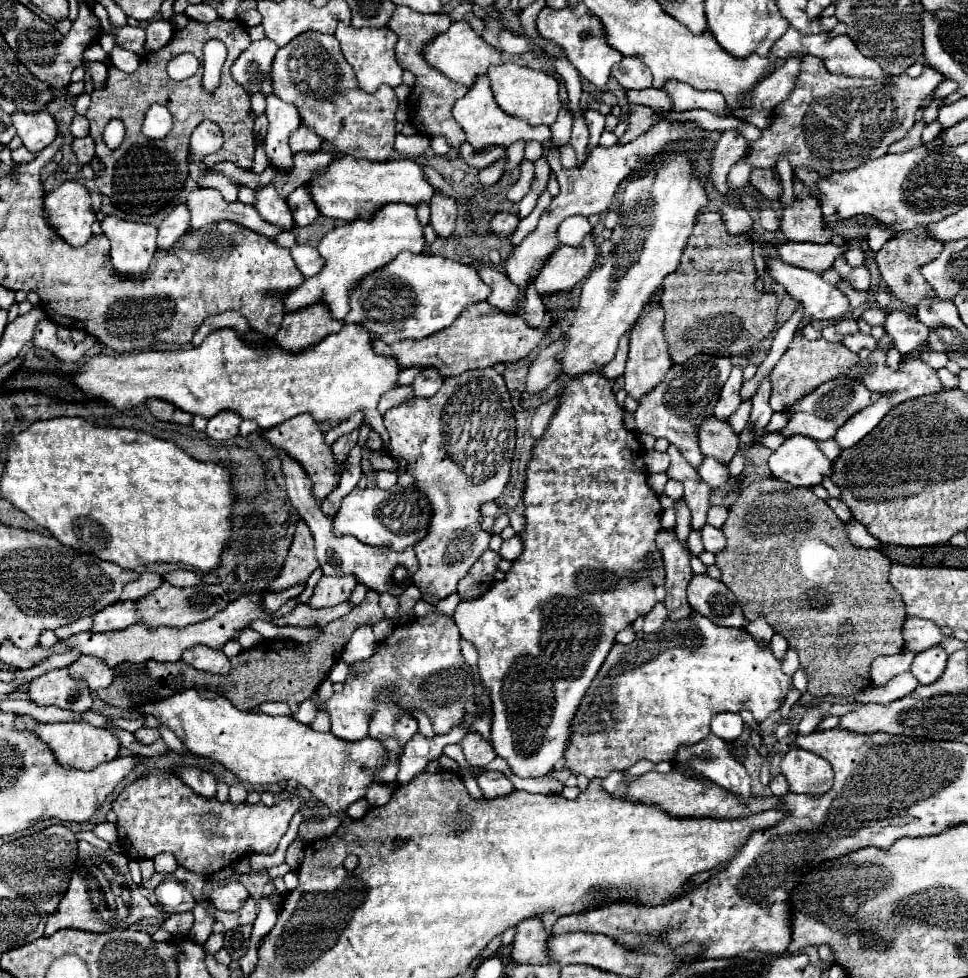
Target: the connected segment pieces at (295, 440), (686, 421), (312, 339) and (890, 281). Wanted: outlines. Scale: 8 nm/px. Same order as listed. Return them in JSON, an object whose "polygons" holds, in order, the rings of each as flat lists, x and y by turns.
{"polygons":[[[299,415,299,417,293,417,273,429,265,429,263,433,263,439,273,445,275,449,287,453,291,459,295,459,307,473,307,477,311,479,311,485,313,485,313,495,317,501,325,499,333,487,337,485,337,473,341,473,343,467,337,467,335,465,335,459,333,459,333,453,331,453,331,447,325,445,323,441,323,431,319,429,317,421,311,417,311,415]],[[693,355,685,363,673,363,665,379,647,395,641,397,641,403,635,411,635,425,639,431,651,433,653,437,665,437,671,445,675,445,683,457,699,467,703,455,697,447,697,439,693,439,693,431,701,419,711,417,713,403,717,403,717,395,725,385,731,371,731,361,713,355]],[[323,301,307,305,303,309,295,309,285,313,279,333,275,335,281,347,289,347,289,351,299,351,301,347,309,347,323,339,325,335,341,331,343,321,331,317,329,307]],[[917,225,917,229,909,231,907,235,895,231,895,237,891,237,881,247,881,251,877,251,877,265,879,265,881,277,883,277,889,293,911,309,915,309,923,299,937,299,937,293,933,291,933,287,923,279,921,267,925,263,933,261,941,253,945,243,935,237,929,237,925,229,927,229,927,225]]]}

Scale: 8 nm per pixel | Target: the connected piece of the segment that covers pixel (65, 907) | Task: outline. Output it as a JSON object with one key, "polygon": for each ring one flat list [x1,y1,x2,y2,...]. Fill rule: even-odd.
{"polygon":[[79,841,79,859,73,871,67,893,59,907,47,917,45,935,53,935,59,929,81,929,93,933,105,933,111,929,127,929,129,925,145,917,163,917,163,911,145,899,141,887,133,883,129,873,129,857,125,853,103,851,85,841]]}

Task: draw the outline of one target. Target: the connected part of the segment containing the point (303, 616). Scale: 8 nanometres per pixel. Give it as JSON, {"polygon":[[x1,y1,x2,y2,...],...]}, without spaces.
{"polygon":[[349,599,339,603,339,605,321,607,321,609,315,609,309,603,301,603,289,615,285,615,285,617,273,621,273,623,275,625,301,625,301,627,305,627,305,625,321,625,323,627,329,621,347,615,351,609,353,609,353,603]]}

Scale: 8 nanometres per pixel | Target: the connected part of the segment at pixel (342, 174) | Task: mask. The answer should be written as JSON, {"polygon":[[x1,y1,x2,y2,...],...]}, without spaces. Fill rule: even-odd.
{"polygon":[[349,155,335,157,325,171,313,173,305,187,309,189,321,215,341,221,353,221,359,215,369,217,373,211,387,203,411,203,411,205,417,205,419,201,429,203,429,199,435,193,435,189,425,181,421,165,415,163,413,159,371,163,353,159]]}

